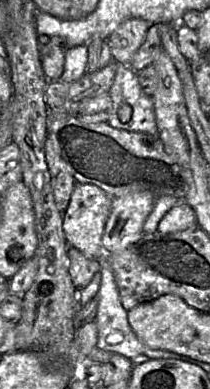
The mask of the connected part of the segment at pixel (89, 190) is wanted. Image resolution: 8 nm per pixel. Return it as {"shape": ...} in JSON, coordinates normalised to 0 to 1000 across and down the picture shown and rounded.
{"shape":[[[362,470],[324,532],[300,548],[300,589],[324,635],[343,632],[414,663],[486,668],[500,645],[486,635],[486,604],[519,558],[538,506],[438,473]]]}

